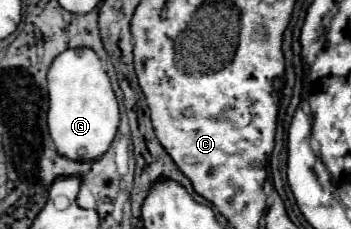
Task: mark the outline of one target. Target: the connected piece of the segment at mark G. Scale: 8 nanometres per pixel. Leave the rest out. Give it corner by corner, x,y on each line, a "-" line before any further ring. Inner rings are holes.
88,47
62,51
48,71
48,129
56,151
68,159
98,159
104,155
118,131
120,111
116,93
100,57

